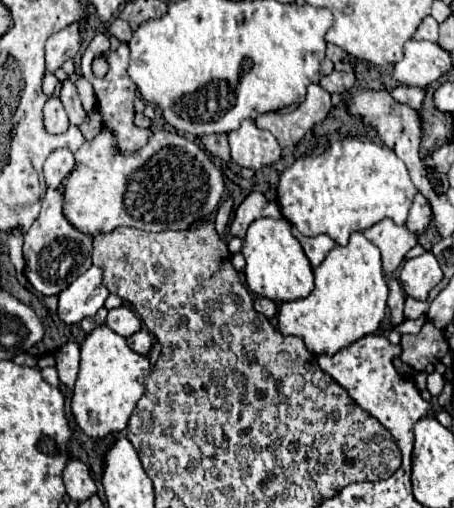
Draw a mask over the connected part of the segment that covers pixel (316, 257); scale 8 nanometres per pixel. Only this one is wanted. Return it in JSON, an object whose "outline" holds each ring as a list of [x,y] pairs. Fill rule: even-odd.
{"outline":[[[291,224],[291,231],[295,237],[299,241],[301,241],[301,245],[303,245],[303,249],[305,249],[305,255],[307,255],[307,259],[311,261],[311,265],[313,267],[317,267],[323,259],[325,259],[325,255],[335,247],[335,241],[329,237],[329,235],[317,235],[317,237],[303,237],[297,231],[297,228]]]}

